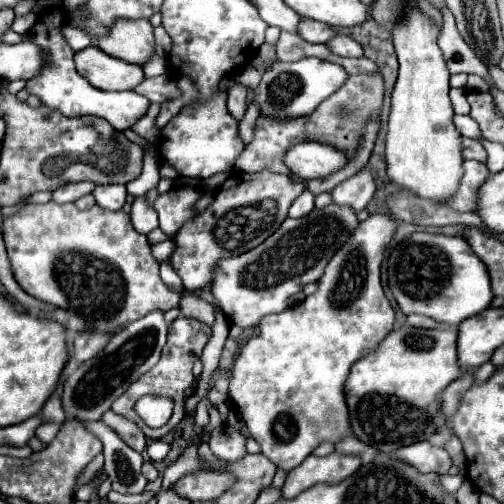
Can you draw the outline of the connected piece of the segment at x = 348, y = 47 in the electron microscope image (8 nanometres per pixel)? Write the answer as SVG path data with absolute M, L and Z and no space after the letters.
M336 36L328 42L328 46L338 56L348 56L348 58L362 58L364 56L364 48L356 40L352 40L350 36Z

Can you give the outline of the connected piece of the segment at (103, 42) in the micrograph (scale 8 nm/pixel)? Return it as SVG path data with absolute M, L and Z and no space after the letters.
M116 20L102 38L94 40L106 54L132 62L144 64L154 52L154 36L150 20Z

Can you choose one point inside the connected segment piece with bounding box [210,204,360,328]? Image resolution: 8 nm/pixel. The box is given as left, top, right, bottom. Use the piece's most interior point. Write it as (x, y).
(247, 287)

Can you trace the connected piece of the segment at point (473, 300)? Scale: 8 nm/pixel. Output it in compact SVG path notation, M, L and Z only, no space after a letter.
M414 232L400 244L396 244L390 250L388 256L388 286L392 296L396 298L400 310L408 314L424 314L434 318L436 322L442 324L454 324L458 326L462 320L480 314L486 310L492 302L492 292L490 292L490 280L486 266L474 256L470 246L466 244L464 238L458 236L444 236L444 234L428 234L428 232Z

